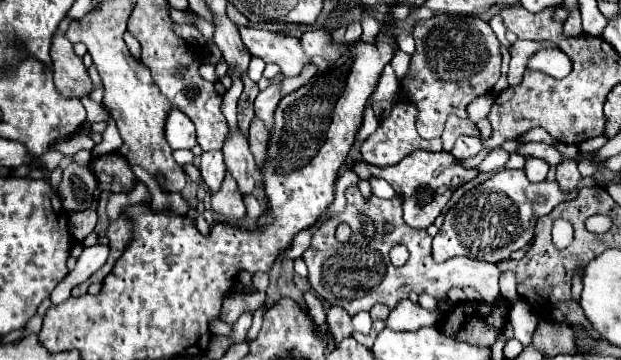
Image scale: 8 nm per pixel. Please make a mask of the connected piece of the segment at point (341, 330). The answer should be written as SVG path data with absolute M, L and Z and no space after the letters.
M337 305L329 307L329 311L327 311L327 325L331 327L331 333L335 335L337 343L343 341L345 337L353 335L351 317L349 317L349 313L343 307L337 307Z

